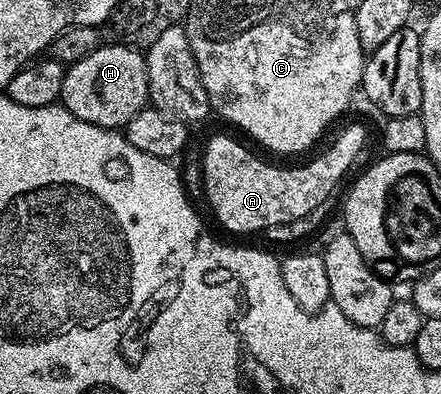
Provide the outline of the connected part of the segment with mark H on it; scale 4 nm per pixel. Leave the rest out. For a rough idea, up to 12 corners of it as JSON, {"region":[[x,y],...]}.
{"region":[[102,44],[64,71],[78,120],[127,127],[149,105],[144,54]]}

